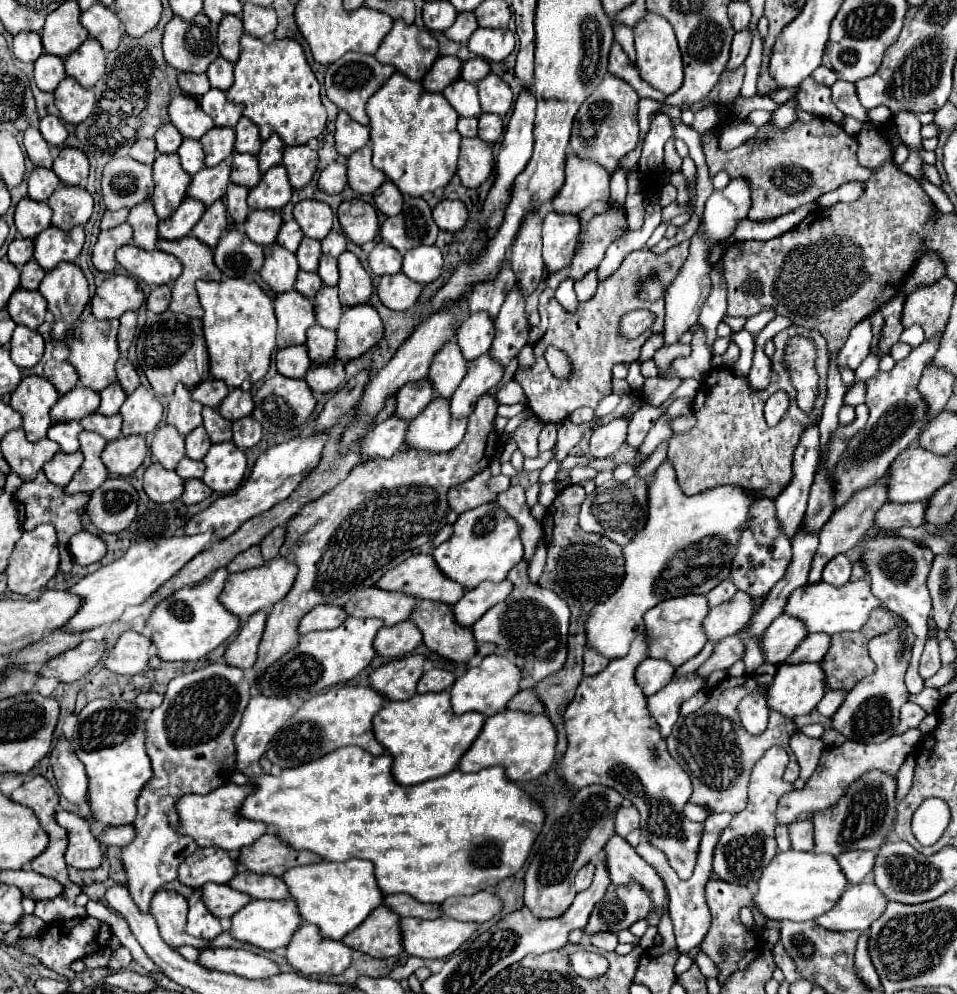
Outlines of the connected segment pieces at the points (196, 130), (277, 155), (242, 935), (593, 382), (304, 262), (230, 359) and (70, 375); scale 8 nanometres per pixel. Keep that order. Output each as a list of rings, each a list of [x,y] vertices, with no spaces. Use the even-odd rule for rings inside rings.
[[[176,96],[174,102],[168,106],[170,122],[178,128],[178,132],[184,138],[198,140],[202,134],[206,134],[210,128],[214,128],[214,122],[210,122],[210,116],[198,106],[198,102],[192,96]]]
[[[272,134],[266,142],[262,142],[262,148],[260,148],[260,154],[258,154],[262,174],[268,168],[278,166],[282,162],[282,150],[284,150],[284,142],[278,138],[278,134]]]
[[[290,898],[252,900],[248,906],[244,906],[240,912],[232,916],[230,934],[240,942],[250,942],[264,950],[276,950],[276,948],[284,948],[286,942],[290,942],[290,934],[294,934],[294,930],[298,930],[300,924],[302,924],[302,918],[298,918],[298,906],[294,906]]]
[[[688,240],[680,242],[672,248],[668,248],[662,254],[654,254],[650,250],[636,250],[632,254],[626,256],[626,260],[622,262],[622,266],[602,284],[598,284],[598,292],[594,294],[592,300],[584,302],[578,306],[578,310],[574,314],[568,314],[556,300],[550,300],[548,304],[548,330],[546,334],[534,344],[534,356],[536,356],[536,364],[530,370],[520,370],[518,372],[518,380],[526,392],[528,398],[528,408],[544,422],[562,422],[566,420],[576,408],[580,406],[590,406],[596,408],[598,400],[608,396],[612,392],[612,366],[616,362],[632,362],[638,358],[640,348],[644,344],[644,340],[652,334],[652,332],[662,332],[662,322],[664,322],[664,300],[658,302],[640,302],[636,292],[638,292],[638,284],[640,278],[646,276],[648,272],[656,272],[664,284],[664,288],[672,282],[672,278],[676,278],[682,262],[688,256]],[[630,310],[650,310],[656,314],[654,326],[650,330],[646,330],[646,334],[642,334],[642,338],[634,338],[634,342],[622,342],[622,338],[618,338],[618,318],[622,318],[622,314],[628,314]],[[548,346],[556,346],[560,350],[564,350],[574,364],[574,372],[568,380],[558,380],[556,376],[550,374],[548,364],[544,360],[544,350]]]
[[[302,238],[300,248],[296,250],[300,270],[304,270],[304,272],[316,272],[320,254],[322,254],[322,252],[320,252],[320,242],[318,242],[318,240],[312,240],[312,238]]]
[[[244,278],[222,282],[196,282],[200,304],[204,308],[204,338],[210,354],[210,374],[238,388],[244,380],[258,382],[266,376],[270,354],[276,348],[276,314],[268,294]]]
[[[48,360],[44,364],[44,376],[54,384],[54,388],[60,394],[70,392],[76,384],[78,384],[78,374],[76,368],[70,362],[56,362],[56,360]]]

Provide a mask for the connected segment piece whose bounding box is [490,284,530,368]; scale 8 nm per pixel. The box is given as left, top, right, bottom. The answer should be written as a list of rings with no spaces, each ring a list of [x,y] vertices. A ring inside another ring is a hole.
[[[518,284],[506,294],[506,300],[500,308],[500,314],[496,316],[496,338],[492,342],[490,354],[506,368],[514,356],[520,352],[520,348],[528,342],[528,320],[524,312],[526,298],[522,290],[518,290]]]

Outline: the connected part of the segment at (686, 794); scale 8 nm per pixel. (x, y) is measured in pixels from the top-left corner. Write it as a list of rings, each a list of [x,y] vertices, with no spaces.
[[[646,632],[634,638],[626,656],[610,660],[596,676],[582,678],[574,700],[564,712],[568,750],[556,766],[556,774],[570,790],[580,790],[588,784],[616,788],[638,808],[642,816],[642,838],[662,850],[676,874],[686,880],[696,866],[704,826],[684,816],[684,806],[692,794],[692,782],[674,758],[670,758],[666,740],[660,736],[654,718],[650,718],[646,696],[634,678],[634,668],[638,668],[644,658],[648,658]]]

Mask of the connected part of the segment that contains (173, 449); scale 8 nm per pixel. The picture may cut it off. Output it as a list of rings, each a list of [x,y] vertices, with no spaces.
[[[166,424],[154,432],[150,452],[166,470],[174,470],[184,456],[184,436],[178,434],[178,430],[174,426]]]

